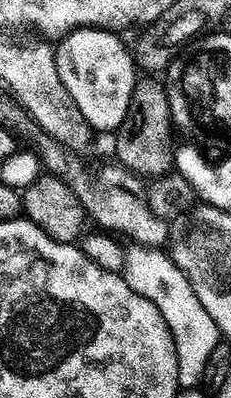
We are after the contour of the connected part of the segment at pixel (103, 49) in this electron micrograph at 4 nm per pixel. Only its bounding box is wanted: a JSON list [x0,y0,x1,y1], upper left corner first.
[54,27,138,133]

